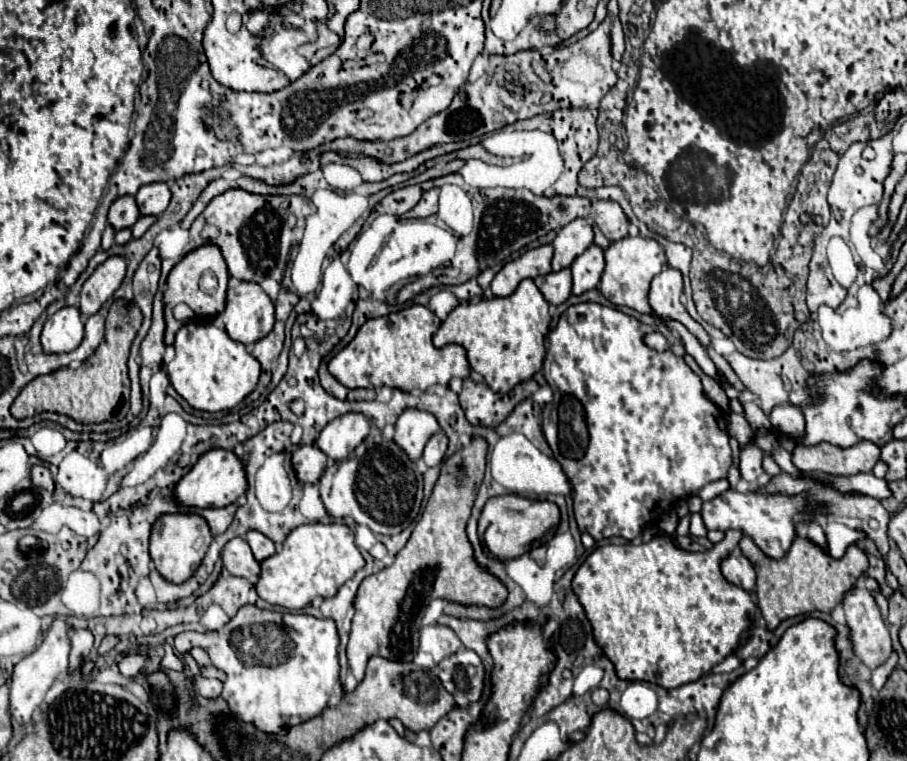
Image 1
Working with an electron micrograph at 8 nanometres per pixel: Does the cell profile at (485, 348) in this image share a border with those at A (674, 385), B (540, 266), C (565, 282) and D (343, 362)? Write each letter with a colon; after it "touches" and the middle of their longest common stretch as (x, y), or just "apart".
A: touches (546, 347)
B: touches (513, 291)
C: touches (541, 294)
D: touches (450, 344)

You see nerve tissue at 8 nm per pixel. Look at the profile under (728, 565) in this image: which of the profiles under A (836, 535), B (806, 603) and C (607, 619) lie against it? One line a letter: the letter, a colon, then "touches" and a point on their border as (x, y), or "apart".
A: apart
B: touches (751, 566)
C: touches (728, 580)

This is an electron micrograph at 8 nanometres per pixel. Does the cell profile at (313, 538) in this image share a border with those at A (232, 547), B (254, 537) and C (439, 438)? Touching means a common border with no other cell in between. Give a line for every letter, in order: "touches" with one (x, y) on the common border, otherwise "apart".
A: touches (259, 573)
B: touches (270, 556)
C: apart

